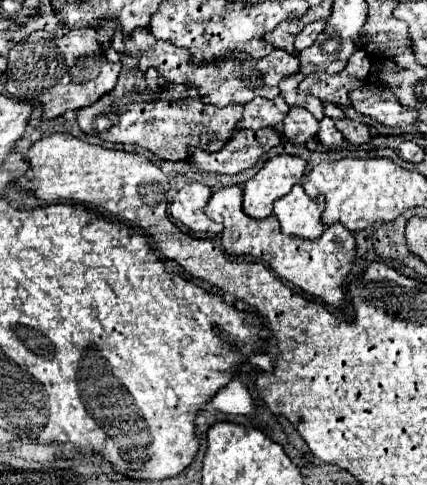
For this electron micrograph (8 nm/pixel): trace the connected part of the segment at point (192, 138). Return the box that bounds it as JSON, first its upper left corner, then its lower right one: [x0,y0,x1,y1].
[76,82,242,160]

